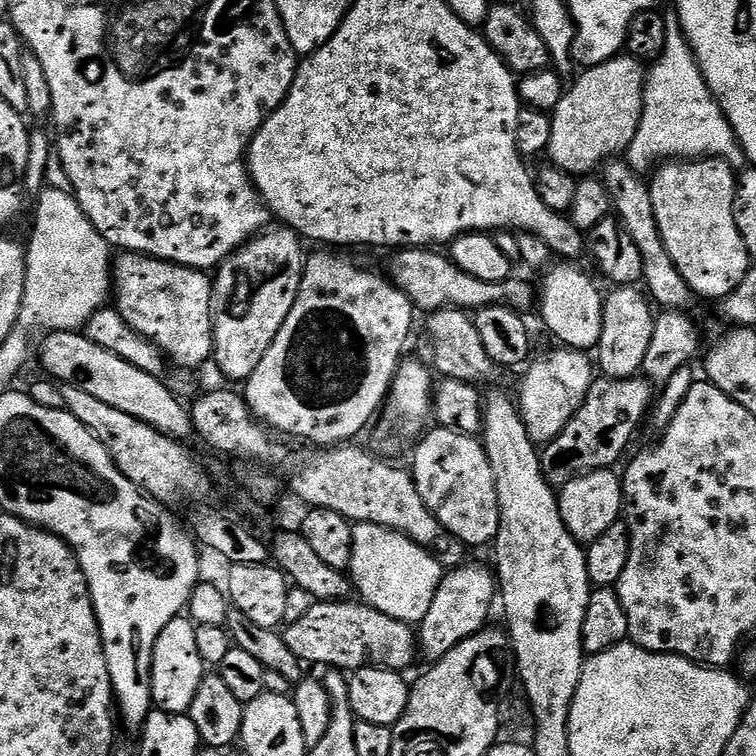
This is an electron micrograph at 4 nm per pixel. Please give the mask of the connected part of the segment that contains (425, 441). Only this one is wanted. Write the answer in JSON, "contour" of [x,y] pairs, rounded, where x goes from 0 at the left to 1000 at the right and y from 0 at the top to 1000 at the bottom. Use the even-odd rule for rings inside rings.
{"contour":[[[573,565],[554,578],[556,589],[545,603],[542,623],[545,636],[558,653],[558,664],[585,690],[585,696],[601,712],[616,722],[649,721],[661,700],[661,671],[653,622],[648,622],[648,606],[639,586],[628,575],[602,571],[594,566]]]}

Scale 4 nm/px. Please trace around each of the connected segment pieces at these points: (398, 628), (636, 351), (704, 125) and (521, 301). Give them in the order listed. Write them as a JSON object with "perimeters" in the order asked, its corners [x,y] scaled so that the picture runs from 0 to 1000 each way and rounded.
{"perimeters":[[[[474,794],[414,798],[394,823],[373,836],[378,854],[399,877],[426,878],[454,889],[503,882],[534,889],[553,873],[553,841],[546,827],[526,823]]],[[[815,378],[808,384],[810,388],[799,392],[796,447],[787,462],[786,476],[798,496],[813,503],[832,503],[852,485],[854,463],[860,463],[860,447],[865,443],[869,414],[862,413],[864,403],[858,393],[845,380]]],[[[889,13],[878,22],[881,61],[876,71],[856,91],[852,103],[852,139],[844,177],[833,188],[828,202],[831,217],[844,229],[857,230],[874,214],[909,214],[940,209],[959,212],[971,225],[991,221],[981,193],[955,151],[934,103],[923,87],[921,74],[899,33],[897,19]]],[[[542,328],[522,335],[519,344],[519,360],[516,369],[525,381],[538,389],[552,409],[556,407],[561,415],[570,415],[582,407],[611,407],[615,410],[634,410],[648,405],[669,405],[683,413],[697,414],[697,407],[710,401],[712,386],[702,381],[693,370],[673,368],[664,373],[627,368],[616,362],[591,337],[587,339],[582,331],[567,331],[563,328]]]]}

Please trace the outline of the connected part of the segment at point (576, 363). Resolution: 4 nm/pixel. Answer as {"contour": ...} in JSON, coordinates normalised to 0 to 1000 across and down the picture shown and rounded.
{"contour":[[[745,458],[712,471],[697,483],[698,493],[688,508],[685,538],[704,583],[712,590],[724,590],[743,574],[749,558],[754,558],[765,537],[770,537],[786,501],[786,476],[776,464]]]}

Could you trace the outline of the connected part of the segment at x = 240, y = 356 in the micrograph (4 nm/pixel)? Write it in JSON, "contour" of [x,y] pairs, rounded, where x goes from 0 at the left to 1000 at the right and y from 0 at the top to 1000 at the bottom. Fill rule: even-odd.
{"contour":[[[360,299],[335,312],[284,356],[280,370],[280,468],[283,481],[291,485],[291,492],[299,501],[325,505],[333,499],[336,489],[341,489],[341,479],[352,474],[352,463],[357,463],[368,437],[373,437],[373,426],[378,426],[378,415],[384,415],[397,388],[405,348],[401,325],[403,327],[398,313],[385,302]]]}

